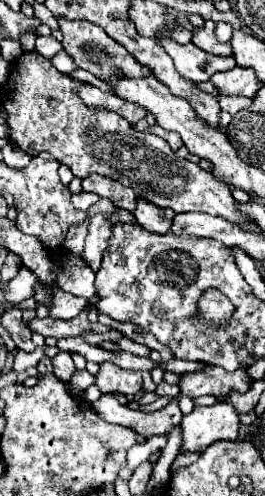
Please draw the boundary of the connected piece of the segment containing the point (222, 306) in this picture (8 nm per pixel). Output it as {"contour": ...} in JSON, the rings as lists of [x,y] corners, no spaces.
{"contour":[[[206,289],[202,293],[202,299],[198,301],[196,321],[202,327],[212,327],[212,324],[215,327],[225,326],[232,313],[234,313],[234,305],[230,303],[230,299],[226,299],[226,295],[214,289]]]}

